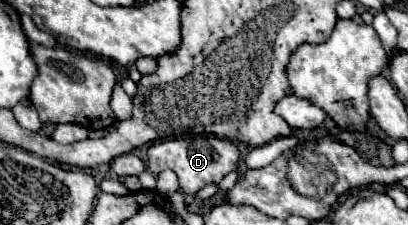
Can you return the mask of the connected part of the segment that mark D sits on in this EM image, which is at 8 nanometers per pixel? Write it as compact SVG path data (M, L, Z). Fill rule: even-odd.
M196 137L196 139L172 139L172 141L160 141L154 143L147 150L147 168L158 175L166 169L172 169L178 175L180 191L186 195L196 195L202 187L208 183L220 183L230 171L238 167L240 161L240 149L236 143L220 137Z

